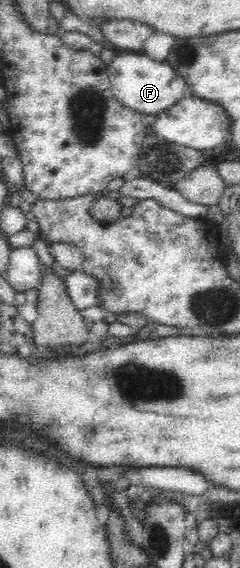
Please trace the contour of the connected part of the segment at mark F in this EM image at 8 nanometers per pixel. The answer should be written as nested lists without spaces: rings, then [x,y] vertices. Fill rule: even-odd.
[[[125,51],[123,54],[114,56],[112,62],[107,65],[107,69],[116,100],[136,114],[156,116],[167,111],[189,94],[186,81],[167,60],[157,61],[143,52]]]

